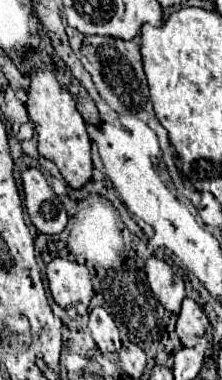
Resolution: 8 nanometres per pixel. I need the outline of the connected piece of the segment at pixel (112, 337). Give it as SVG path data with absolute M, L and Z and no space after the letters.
M94 307L90 311L88 329L90 329L92 339L96 341L96 345L100 347L102 353L114 353L120 349L118 327L116 327L114 319L102 307Z

